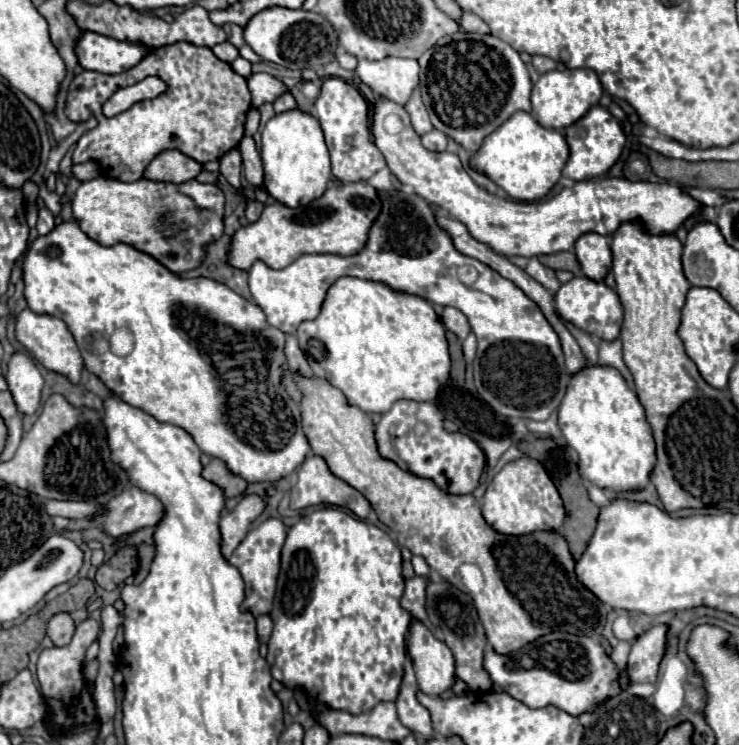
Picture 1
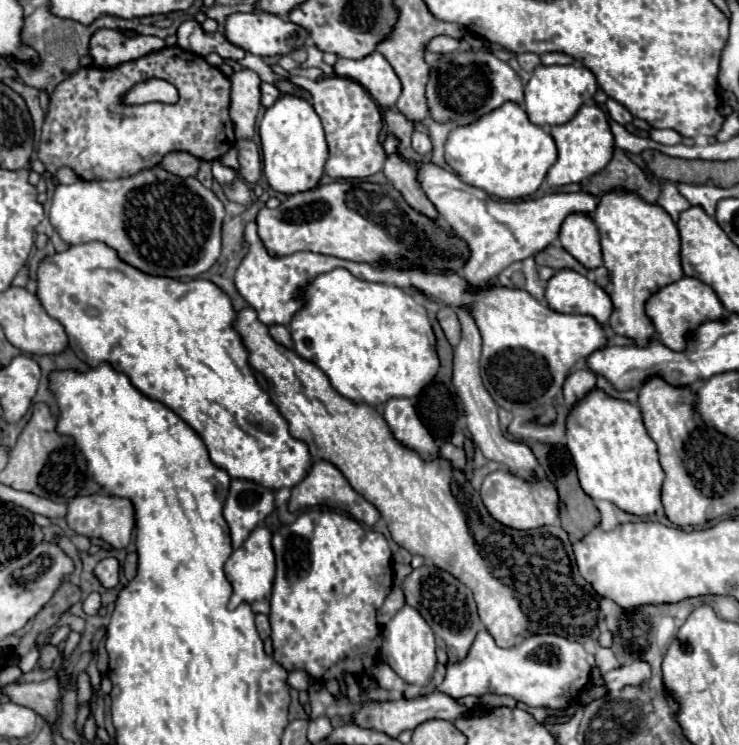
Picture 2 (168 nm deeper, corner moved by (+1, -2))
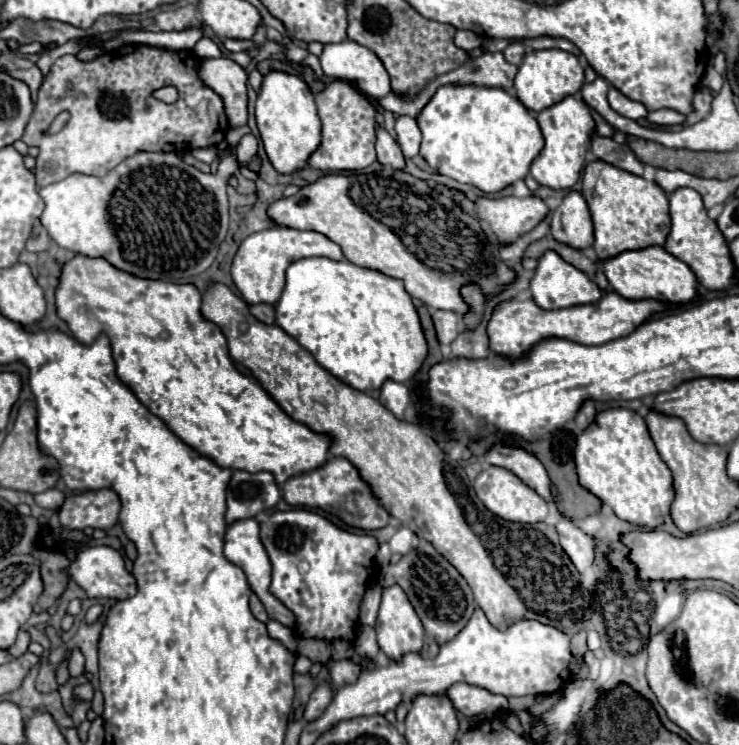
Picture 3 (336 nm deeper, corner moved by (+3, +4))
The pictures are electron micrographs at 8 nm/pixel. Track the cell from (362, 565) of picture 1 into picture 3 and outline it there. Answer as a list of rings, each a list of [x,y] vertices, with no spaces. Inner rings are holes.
[[[308,509],[274,511],[266,521],[260,523],[260,539],[266,545],[266,553],[272,561],[272,583],[270,591],[280,599],[298,619],[298,635],[318,637],[318,639],[356,639],[358,633],[358,609],[366,591],[366,581],[372,575],[374,555],[378,551],[378,541],[366,533],[344,531],[324,517]]]

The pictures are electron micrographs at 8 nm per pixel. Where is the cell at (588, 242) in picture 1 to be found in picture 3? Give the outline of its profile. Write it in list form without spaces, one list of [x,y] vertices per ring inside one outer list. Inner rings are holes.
[[[570,191],[550,217],[550,233],[556,241],[584,249],[594,243],[594,227],[588,205],[578,191]]]

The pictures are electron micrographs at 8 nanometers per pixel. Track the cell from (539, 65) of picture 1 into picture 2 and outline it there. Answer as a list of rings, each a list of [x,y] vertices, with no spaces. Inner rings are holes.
[[[522,53],[522,55],[518,55],[516,59],[518,59],[520,67],[526,69],[528,73],[532,73],[532,71],[540,65],[540,55],[536,55],[536,53]]]

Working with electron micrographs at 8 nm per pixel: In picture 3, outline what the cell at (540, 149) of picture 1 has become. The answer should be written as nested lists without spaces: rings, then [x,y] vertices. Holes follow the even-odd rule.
[[[442,85],[436,89],[434,97],[416,115],[416,123],[422,131],[420,155],[426,159],[426,163],[434,171],[458,183],[474,185],[486,193],[496,193],[512,185],[514,181],[524,179],[526,165],[530,165],[530,161],[534,161],[534,153],[542,149],[542,133],[538,133],[538,123],[534,121],[534,117],[514,95],[498,87]]]

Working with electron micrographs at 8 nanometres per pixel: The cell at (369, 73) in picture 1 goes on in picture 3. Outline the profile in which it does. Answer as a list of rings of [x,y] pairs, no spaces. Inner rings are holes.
[[[354,41],[326,43],[320,65],[326,77],[354,83],[366,97],[380,99],[390,93],[390,77],[382,61],[378,61],[370,49],[354,45]]]

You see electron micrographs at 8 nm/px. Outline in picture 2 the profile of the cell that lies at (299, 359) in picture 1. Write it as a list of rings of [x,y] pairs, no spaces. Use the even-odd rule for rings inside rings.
[[[272,325],[272,327],[270,327],[270,335],[272,335],[272,339],[274,339],[276,343],[284,345],[286,349],[292,349],[292,347],[294,347],[288,327],[284,327],[284,325]]]

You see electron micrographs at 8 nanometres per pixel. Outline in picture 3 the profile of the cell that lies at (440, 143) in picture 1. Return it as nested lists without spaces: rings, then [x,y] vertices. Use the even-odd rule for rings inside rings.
[[[396,117],[396,141],[404,153],[404,157],[414,157],[418,155],[420,149],[420,141],[422,141],[422,133],[418,133],[418,125],[414,125],[412,117]]]

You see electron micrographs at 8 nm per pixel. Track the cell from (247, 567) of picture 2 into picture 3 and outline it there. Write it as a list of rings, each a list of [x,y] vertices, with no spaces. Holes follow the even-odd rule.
[[[240,519],[240,521],[234,521],[232,525],[226,527],[226,533],[224,533],[224,557],[238,565],[246,577],[248,577],[248,583],[252,587],[252,591],[260,597],[260,601],[266,605],[266,611],[270,613],[270,619],[276,619],[280,621],[282,625],[290,627],[290,629],[296,629],[296,617],[290,609],[286,609],[270,591],[270,559],[266,557],[266,549],[262,549],[262,543],[260,543],[260,537],[258,537],[258,521],[256,519]]]

